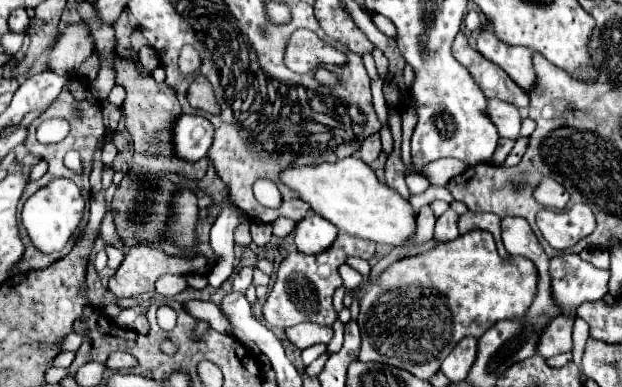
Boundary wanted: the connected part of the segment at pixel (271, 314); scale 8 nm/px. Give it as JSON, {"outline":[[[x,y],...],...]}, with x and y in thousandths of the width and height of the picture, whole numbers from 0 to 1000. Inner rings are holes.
{"outline":[[[545,605],[539,630],[516,656],[497,661],[484,651],[465,656],[445,703],[445,724],[439,749],[432,755],[426,786],[423,786],[423,822],[449,848],[465,848],[484,832],[510,832],[519,842],[535,842],[542,827],[542,806],[535,801],[535,755],[551,734],[545,713],[545,687],[555,682],[561,661],[577,661],[577,667],[600,667],[603,661],[603,636],[593,620],[580,620],[561,605]]]}

